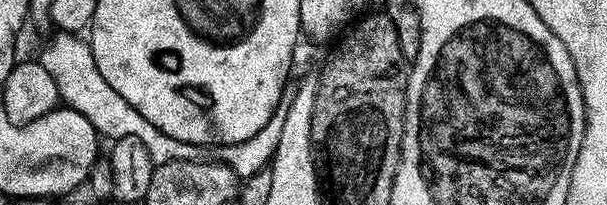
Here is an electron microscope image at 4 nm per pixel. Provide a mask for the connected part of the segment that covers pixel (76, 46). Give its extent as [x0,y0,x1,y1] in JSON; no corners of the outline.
[39,32,174,166]

